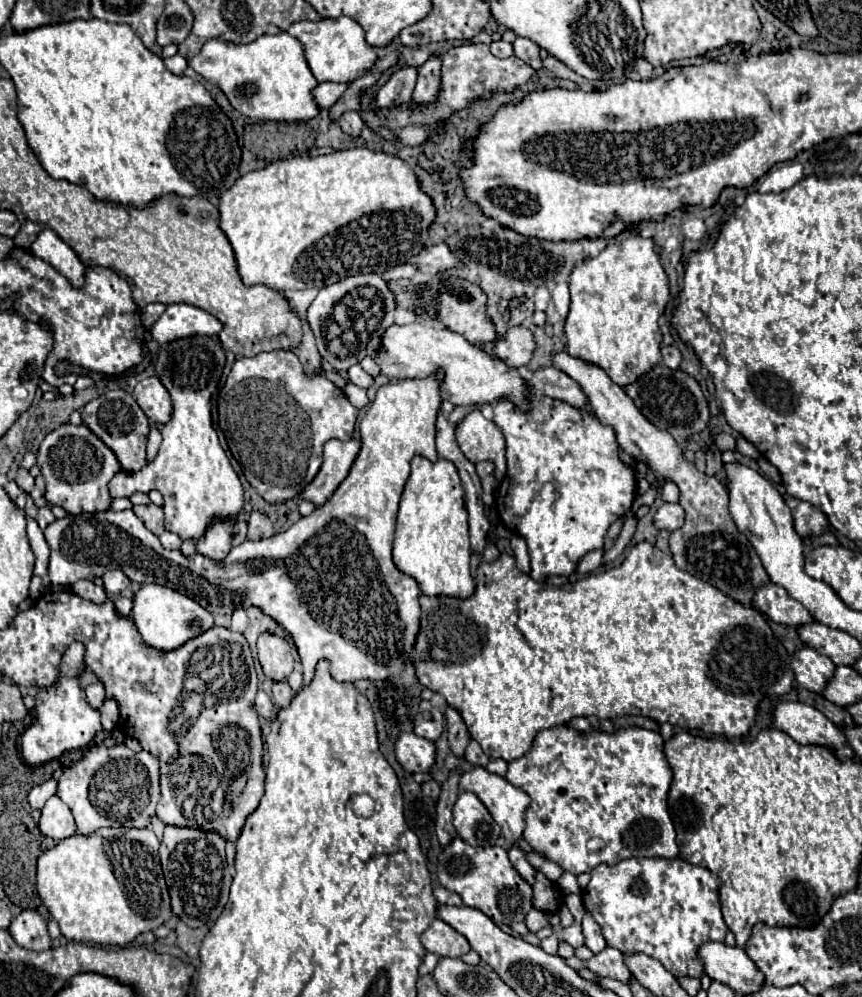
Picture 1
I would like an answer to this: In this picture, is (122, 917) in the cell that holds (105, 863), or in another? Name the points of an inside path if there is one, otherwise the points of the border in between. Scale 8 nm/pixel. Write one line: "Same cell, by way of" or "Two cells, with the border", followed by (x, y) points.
Same cell, by way of (112, 882)

